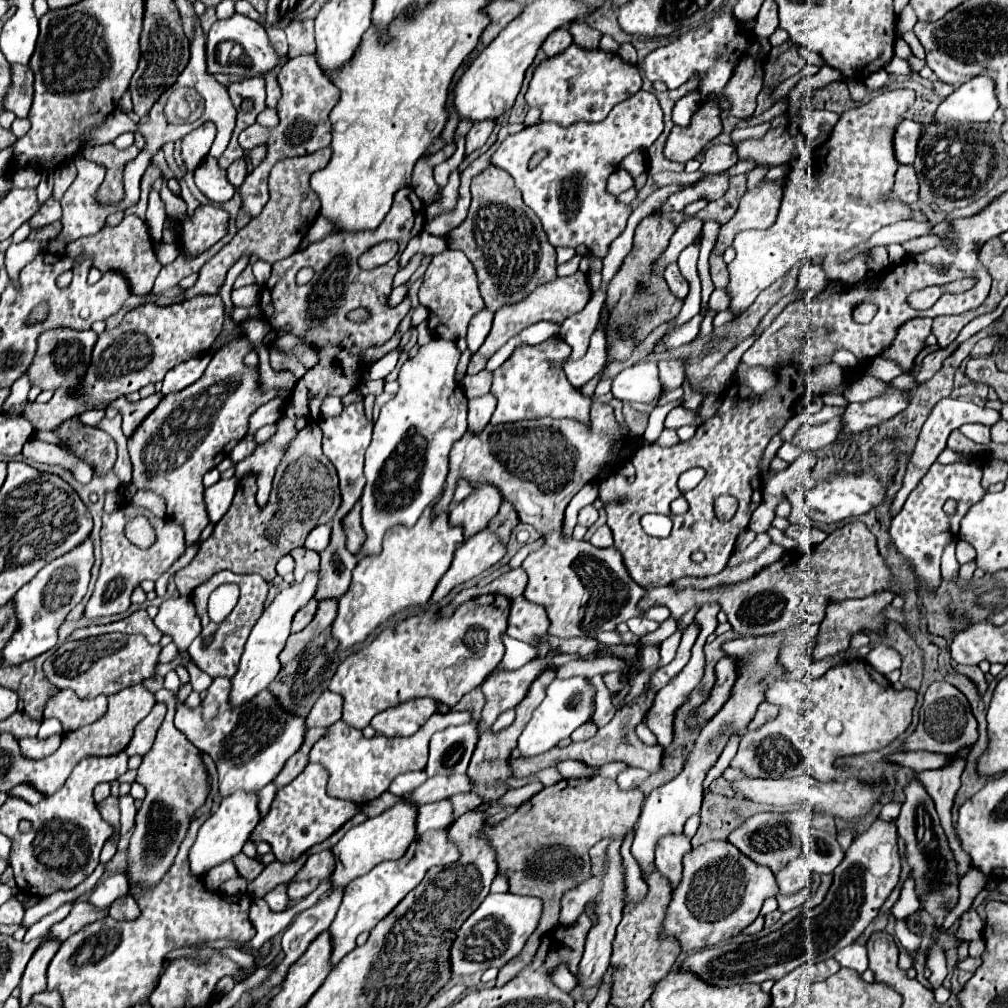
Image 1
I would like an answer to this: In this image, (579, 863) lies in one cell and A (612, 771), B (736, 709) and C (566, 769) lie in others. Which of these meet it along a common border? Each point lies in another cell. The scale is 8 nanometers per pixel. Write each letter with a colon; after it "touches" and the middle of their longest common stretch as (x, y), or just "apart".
A: touches (605, 777)
B: touches (639, 814)
C: touches (578, 777)

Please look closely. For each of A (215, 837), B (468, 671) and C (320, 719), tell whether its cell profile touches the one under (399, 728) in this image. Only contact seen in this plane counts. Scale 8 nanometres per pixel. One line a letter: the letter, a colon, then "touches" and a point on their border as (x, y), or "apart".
A: apart
B: touches (402, 703)
C: apart

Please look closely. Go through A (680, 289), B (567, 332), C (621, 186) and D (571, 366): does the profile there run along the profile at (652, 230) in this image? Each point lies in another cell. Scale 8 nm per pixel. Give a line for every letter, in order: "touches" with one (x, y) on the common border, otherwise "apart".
A: touches (670, 289)
B: touches (606, 295)
C: apart
D: touches (606, 323)

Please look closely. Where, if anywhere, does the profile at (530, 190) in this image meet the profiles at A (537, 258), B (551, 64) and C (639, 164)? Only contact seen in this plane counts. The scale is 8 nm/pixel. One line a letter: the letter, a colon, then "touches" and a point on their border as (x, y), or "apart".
A: touches (525, 203)
B: touches (588, 121)
C: touches (630, 153)

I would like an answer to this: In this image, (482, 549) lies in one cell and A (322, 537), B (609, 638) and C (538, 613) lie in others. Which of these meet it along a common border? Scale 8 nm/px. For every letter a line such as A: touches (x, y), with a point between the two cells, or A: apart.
A: apart
B: apart
C: apart

